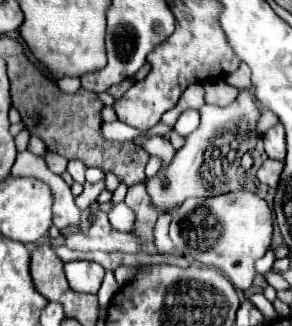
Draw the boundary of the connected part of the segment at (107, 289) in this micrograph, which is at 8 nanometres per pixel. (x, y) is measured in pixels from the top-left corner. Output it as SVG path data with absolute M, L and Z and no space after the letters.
M105 273L103 285L101 285L99 293L97 293L97 295L99 295L99 305L101 305L101 307L109 305L111 297L117 293L117 289L119 289L119 285L117 285L117 281L115 281L115 275L113 275L113 273Z

